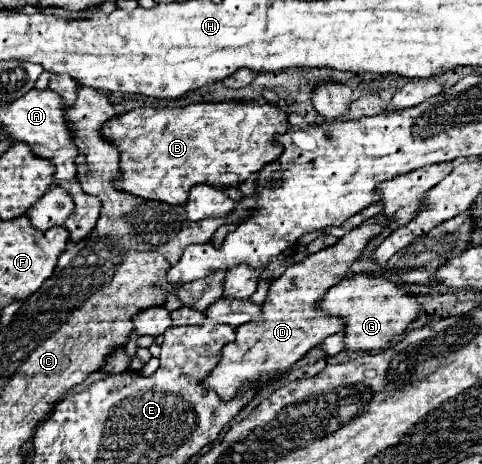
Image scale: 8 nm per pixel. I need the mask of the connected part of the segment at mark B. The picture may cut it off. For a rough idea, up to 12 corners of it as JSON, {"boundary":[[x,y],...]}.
{"boundary":[[274,104],[134,108],[102,126],[122,192],[184,204],[282,154]]}

